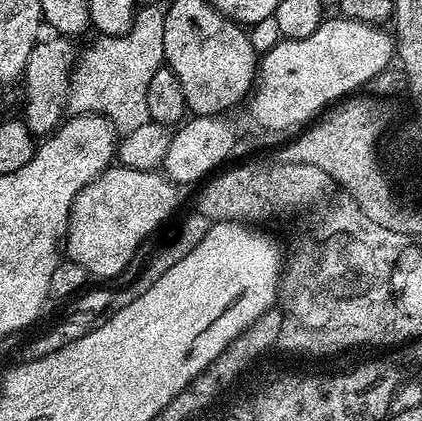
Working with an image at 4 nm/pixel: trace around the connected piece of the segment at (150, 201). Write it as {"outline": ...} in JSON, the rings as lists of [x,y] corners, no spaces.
{"outline":[[[114,164],[75,196],[69,229],[63,239],[68,261],[79,264],[94,279],[113,278],[129,266],[137,249],[164,224],[177,206],[178,187],[156,170],[136,170]]]}

